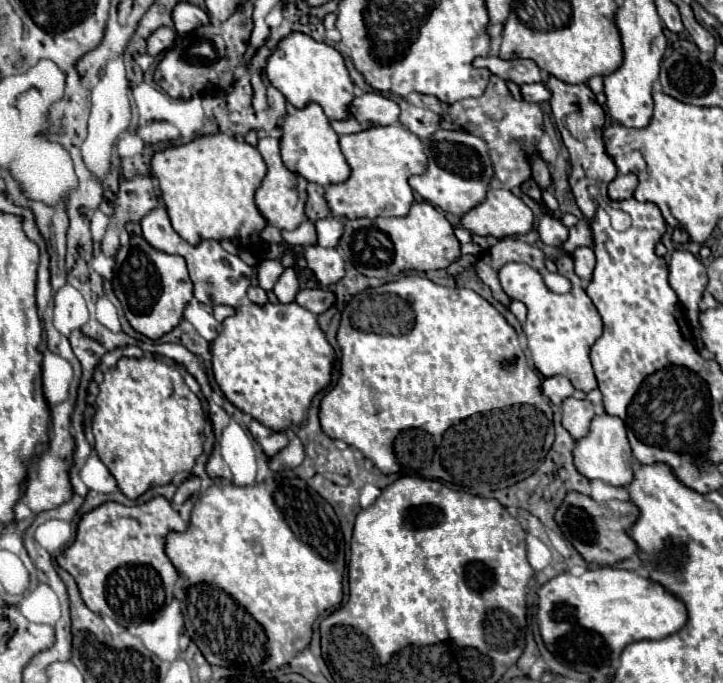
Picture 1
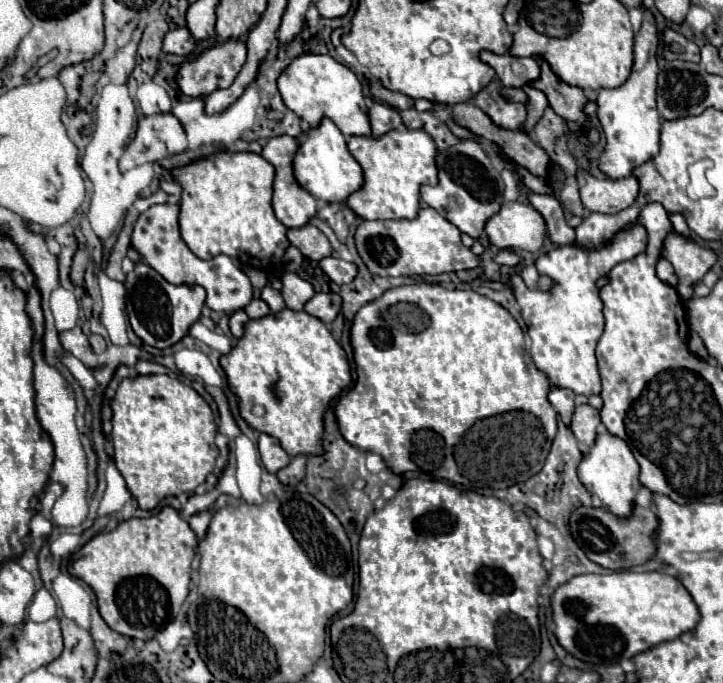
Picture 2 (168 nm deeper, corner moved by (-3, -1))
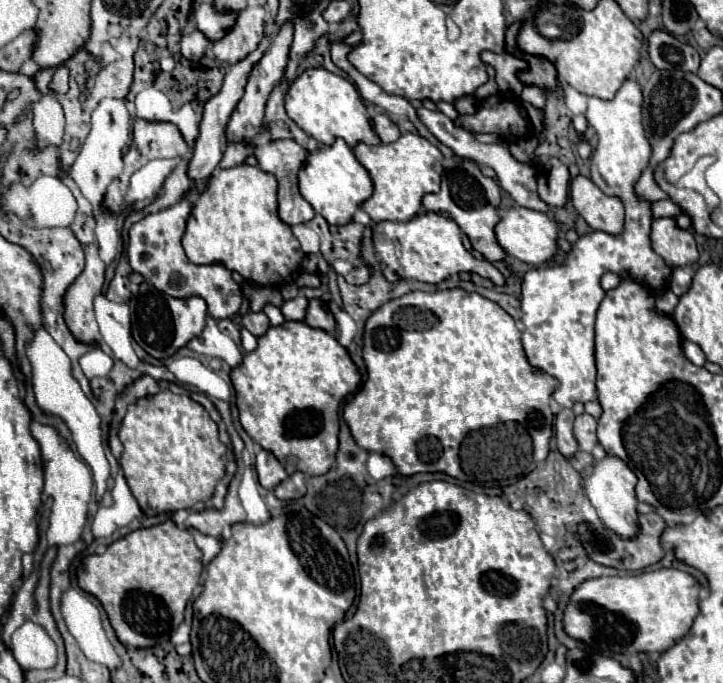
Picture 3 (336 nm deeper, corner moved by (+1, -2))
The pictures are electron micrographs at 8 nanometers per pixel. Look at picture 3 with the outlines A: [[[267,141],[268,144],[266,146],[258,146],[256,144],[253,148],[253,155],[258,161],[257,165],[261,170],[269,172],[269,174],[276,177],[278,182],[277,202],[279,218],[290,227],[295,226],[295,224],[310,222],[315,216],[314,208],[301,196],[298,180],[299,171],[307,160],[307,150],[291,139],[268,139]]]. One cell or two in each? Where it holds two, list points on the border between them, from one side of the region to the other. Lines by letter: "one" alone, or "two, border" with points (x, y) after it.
A: one

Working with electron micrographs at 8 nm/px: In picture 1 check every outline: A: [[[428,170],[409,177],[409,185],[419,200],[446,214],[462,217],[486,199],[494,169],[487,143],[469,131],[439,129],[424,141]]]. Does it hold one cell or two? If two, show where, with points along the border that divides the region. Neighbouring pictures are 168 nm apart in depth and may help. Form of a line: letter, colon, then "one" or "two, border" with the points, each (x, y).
A: one

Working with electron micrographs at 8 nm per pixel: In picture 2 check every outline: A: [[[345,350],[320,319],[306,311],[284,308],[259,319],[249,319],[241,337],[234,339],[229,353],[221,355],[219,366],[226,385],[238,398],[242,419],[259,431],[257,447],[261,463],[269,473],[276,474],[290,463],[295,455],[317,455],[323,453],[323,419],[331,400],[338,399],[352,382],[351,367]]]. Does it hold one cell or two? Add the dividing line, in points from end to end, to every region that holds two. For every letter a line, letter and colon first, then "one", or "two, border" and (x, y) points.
A: two, border (260, 432), (271, 434), (291, 456)

